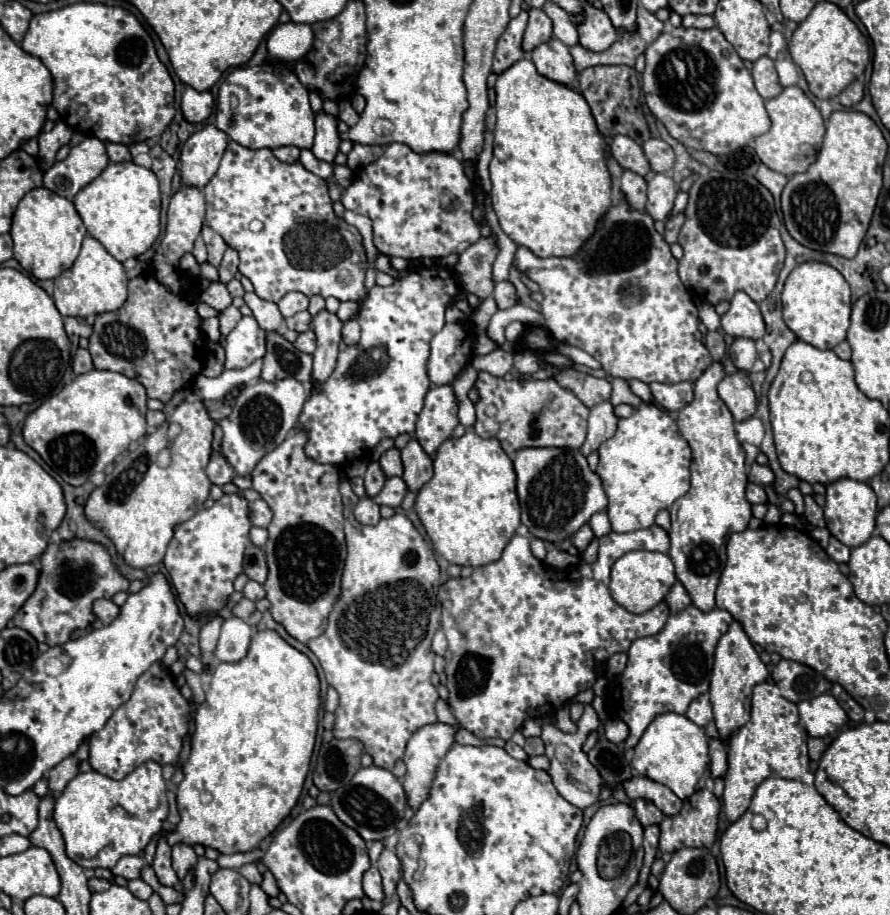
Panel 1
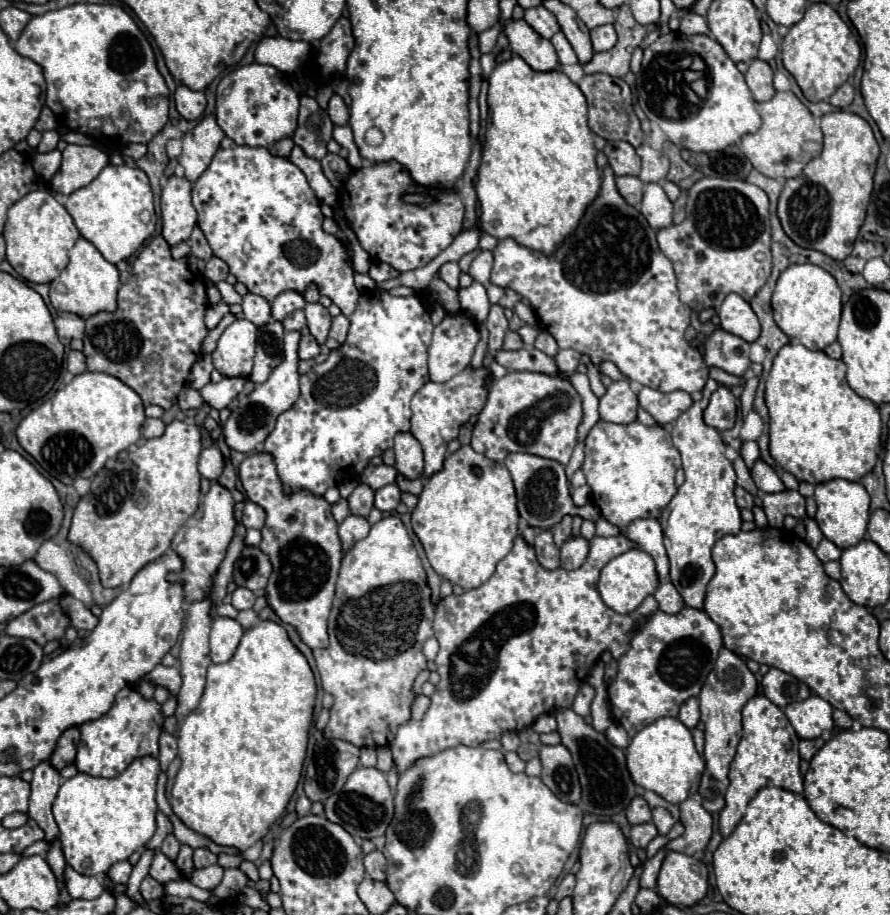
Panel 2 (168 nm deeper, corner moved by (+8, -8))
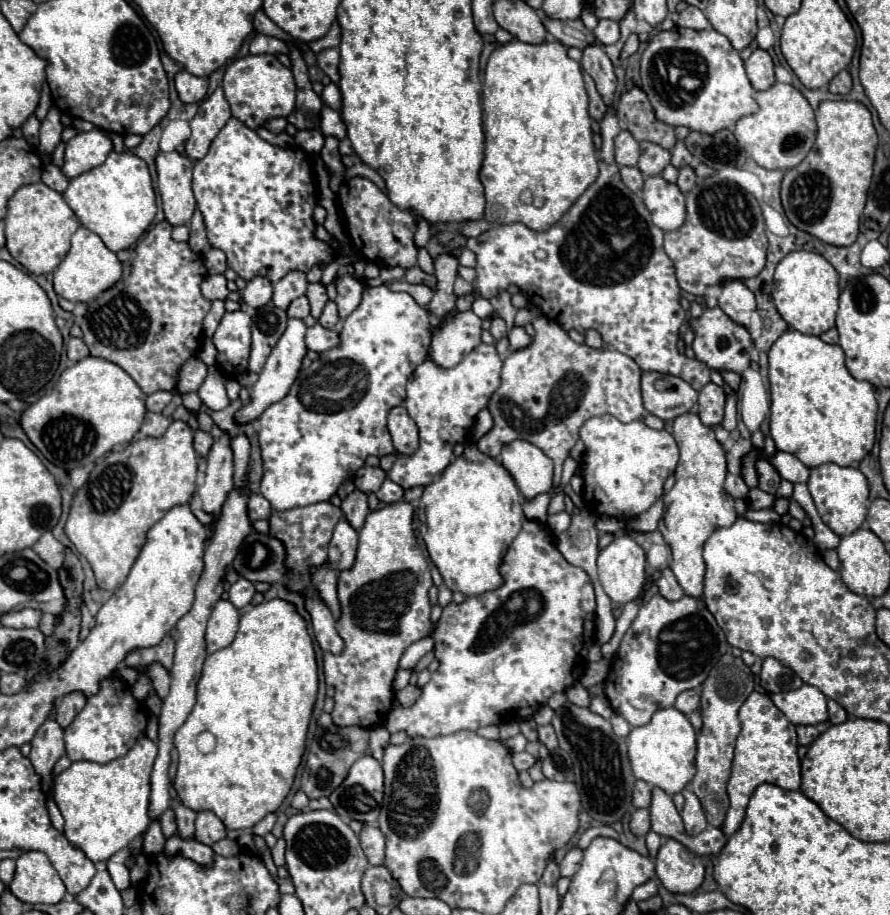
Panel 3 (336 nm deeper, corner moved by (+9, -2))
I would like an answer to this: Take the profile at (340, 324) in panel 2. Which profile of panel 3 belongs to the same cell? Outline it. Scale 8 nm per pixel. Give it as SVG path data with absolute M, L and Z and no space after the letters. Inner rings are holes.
M327 302L327 306L323 308L323 314L321 314L321 318L319 318L319 324L325 326L325 328L329 328L329 330L333 330L339 320L341 320L341 318L339 318L339 312L337 312L335 302Z

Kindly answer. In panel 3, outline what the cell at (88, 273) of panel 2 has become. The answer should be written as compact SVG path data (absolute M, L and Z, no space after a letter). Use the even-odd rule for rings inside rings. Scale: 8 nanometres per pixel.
M81 226L71 238L71 248L67 256L53 272L53 286L55 286L57 296L71 300L71 302L87 304L99 294L103 294L105 290L109 290L119 278L121 278L119 258L111 250L107 250L107 246L101 242L101 238L95 232Z

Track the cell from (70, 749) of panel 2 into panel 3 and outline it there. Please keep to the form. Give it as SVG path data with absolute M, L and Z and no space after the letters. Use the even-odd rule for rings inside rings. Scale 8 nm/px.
M67 694L65 698L61 698L61 702L57 704L57 724L65 730L73 720L75 716L83 710L85 706L85 696L83 694Z

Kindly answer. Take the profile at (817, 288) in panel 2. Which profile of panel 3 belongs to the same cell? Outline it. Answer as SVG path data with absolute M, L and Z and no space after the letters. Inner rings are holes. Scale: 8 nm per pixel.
M791 252L775 270L773 302L781 318L797 332L821 336L835 326L837 302L839 302L839 274L835 268L817 252Z

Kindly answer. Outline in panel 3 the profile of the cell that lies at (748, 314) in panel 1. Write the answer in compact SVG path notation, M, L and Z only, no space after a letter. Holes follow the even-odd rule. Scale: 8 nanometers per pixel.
M727 282L719 296L719 308L737 324L749 326L749 318L755 310L755 296L743 282Z

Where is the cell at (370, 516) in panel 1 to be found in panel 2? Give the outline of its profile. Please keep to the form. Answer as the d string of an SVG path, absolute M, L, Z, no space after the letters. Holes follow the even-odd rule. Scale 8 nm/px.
M350 514L338 528L338 536L340 536L340 542L342 542L342 552L350 550L358 540L362 540L364 536L368 536L370 532L370 524L366 518L362 516L354 516Z

